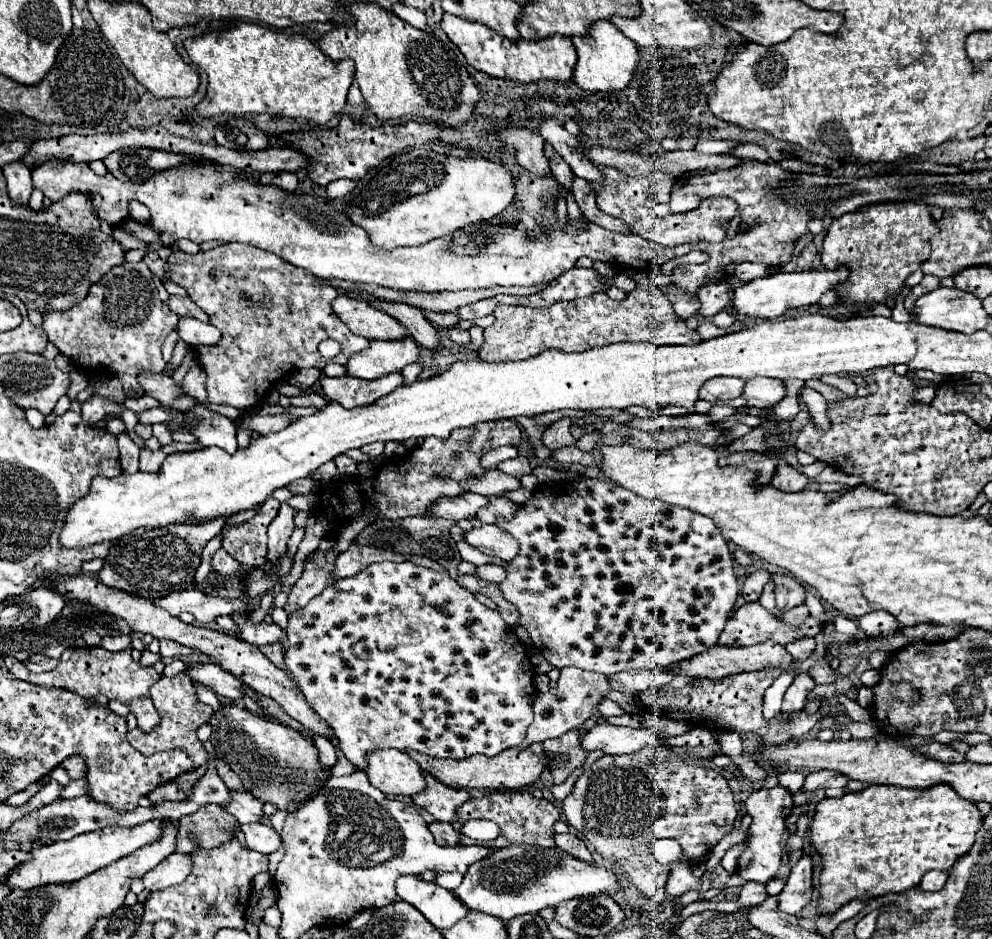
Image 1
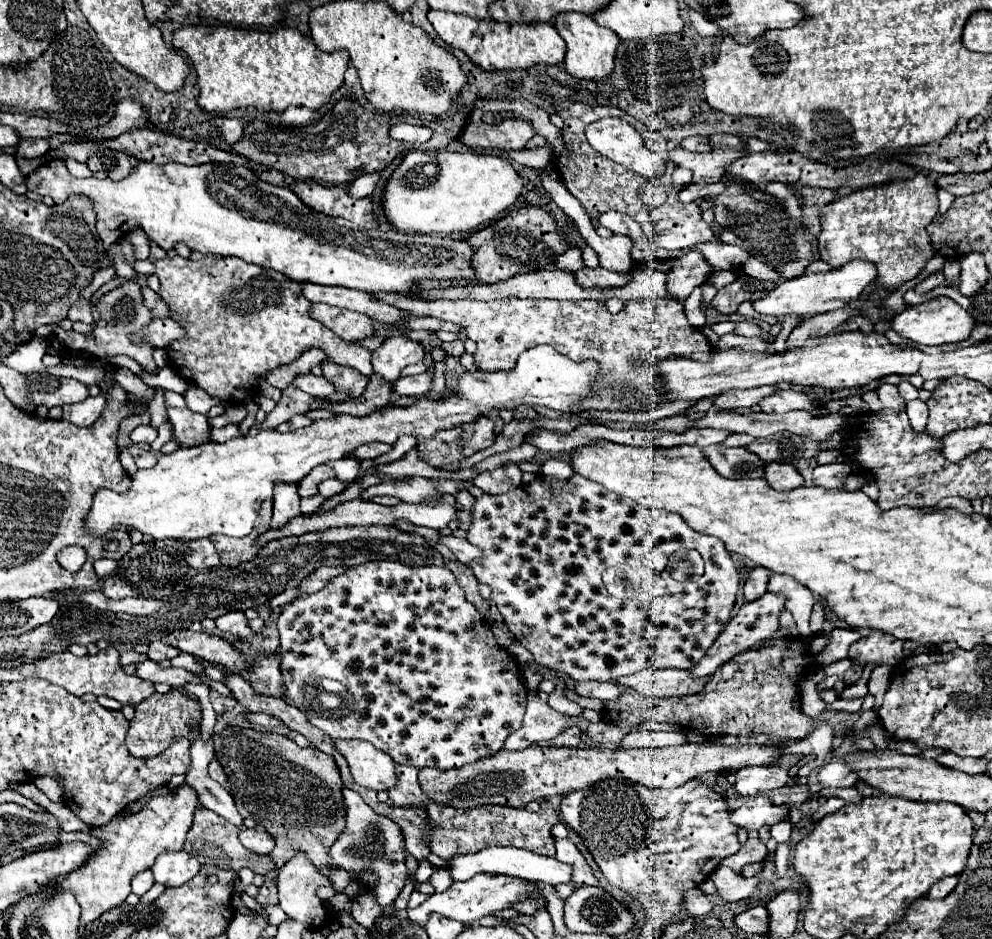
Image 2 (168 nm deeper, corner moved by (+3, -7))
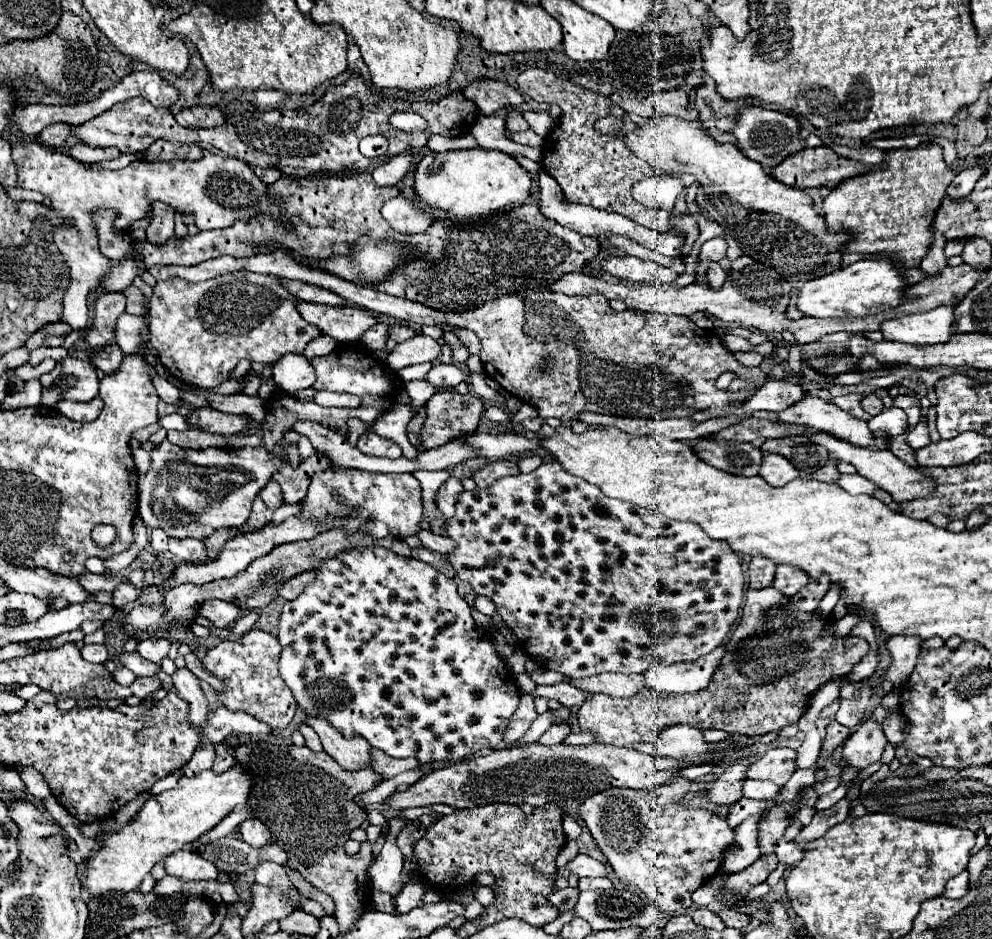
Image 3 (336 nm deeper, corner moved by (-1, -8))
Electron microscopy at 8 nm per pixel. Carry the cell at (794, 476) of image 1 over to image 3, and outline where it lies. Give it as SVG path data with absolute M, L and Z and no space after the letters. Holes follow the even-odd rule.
M769 453L769 455L763 455L759 475L761 475L769 485L779 485L779 487L781 487L781 485L797 479L797 477L799 477L799 471L797 471L783 455Z

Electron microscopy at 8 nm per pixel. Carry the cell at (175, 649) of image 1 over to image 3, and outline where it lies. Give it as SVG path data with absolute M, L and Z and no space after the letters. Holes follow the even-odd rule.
M149 637L149 639L143 639L137 643L137 653L147 659L147 661L153 661L153 663L161 663L161 659L165 655L169 655L169 647L171 647L171 641L169 639L161 639L161 637Z

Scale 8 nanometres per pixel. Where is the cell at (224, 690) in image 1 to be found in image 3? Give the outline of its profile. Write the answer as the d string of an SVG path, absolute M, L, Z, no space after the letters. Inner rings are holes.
M119 651L117 653L117 659L121 661L123 667L131 669L135 675L155 675L157 671L161 671L159 665L155 663L147 663L141 655L137 655L135 651L129 653L129 651Z

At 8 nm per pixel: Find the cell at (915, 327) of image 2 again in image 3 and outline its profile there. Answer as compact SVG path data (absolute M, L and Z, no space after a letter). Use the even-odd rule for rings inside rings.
M939 307L925 313L885 321L881 325L881 333L883 339L887 341L935 345L935 343L947 343L953 337L951 325L953 325L953 307Z

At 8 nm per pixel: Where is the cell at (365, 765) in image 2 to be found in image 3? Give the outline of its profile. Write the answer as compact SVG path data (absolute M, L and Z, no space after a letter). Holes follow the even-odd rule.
M305 715L303 723L313 727L313 731L319 735L319 739L323 743L323 751L327 755L331 755L343 769L357 771L357 769L369 767L371 745L361 735L353 735L347 739L323 717Z

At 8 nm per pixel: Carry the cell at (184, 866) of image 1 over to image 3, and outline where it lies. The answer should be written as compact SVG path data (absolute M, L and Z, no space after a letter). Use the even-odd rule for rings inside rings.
M175 851L175 855L169 855L165 859L165 869L167 875L179 877L183 881L199 881L199 879L217 879L219 869L203 859L199 853L195 851Z

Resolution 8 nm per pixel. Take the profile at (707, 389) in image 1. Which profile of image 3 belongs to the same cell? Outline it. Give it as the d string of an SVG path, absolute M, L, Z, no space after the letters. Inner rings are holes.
M769 379L769 383L765 383L761 387L761 391L755 391L755 395L751 399L747 399L747 403L741 407L747 415L751 415L751 411L783 411L795 403L799 403L805 397L803 387L793 385L793 383L785 383L785 381L773 381Z

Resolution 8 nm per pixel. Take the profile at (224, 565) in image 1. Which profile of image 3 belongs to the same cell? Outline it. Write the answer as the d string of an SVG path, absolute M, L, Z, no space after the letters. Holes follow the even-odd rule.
M169 539L169 553L179 557L181 561L187 563L197 563L197 561L207 561L207 555L203 551L203 543L195 539Z

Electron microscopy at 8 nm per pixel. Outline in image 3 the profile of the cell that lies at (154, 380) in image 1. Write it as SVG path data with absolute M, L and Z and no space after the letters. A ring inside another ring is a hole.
M105 345L105 347L89 353L91 361L95 363L95 367L101 369L103 373L115 371L115 369L119 367L119 363L121 363L121 355L123 355L123 353L121 353L119 347L115 347L115 345Z

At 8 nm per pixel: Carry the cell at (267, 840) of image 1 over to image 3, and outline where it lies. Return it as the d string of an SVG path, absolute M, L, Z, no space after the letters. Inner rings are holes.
M247 819L239 825L239 833L241 839L253 847L263 847L267 843L271 843L271 833L269 829L259 821L259 819Z

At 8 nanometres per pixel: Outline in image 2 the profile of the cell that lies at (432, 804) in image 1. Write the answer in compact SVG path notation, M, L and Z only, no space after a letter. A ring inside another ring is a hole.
M397 764L397 770L399 770L399 786L395 786L395 790L389 790L389 798L393 800L395 806L421 806L421 808L425 808L427 804L433 802L421 790L415 766Z

